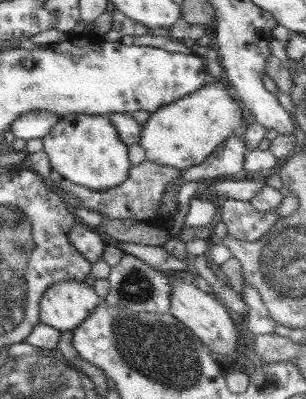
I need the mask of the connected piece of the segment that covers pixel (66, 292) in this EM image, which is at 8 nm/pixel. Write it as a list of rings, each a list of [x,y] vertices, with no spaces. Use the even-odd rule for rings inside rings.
[[[64,281],[54,284],[42,300],[42,322],[60,331],[75,331],[101,306],[104,298],[95,292],[92,284],[84,281]]]

